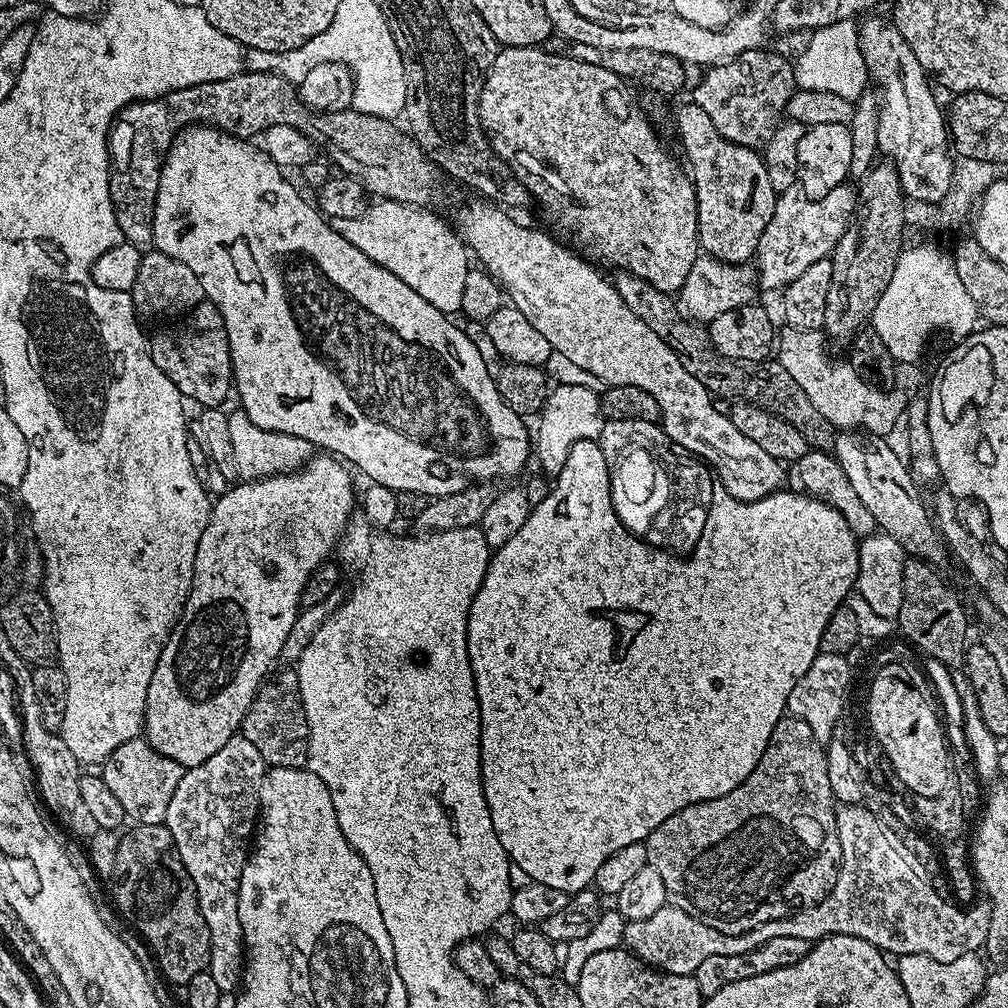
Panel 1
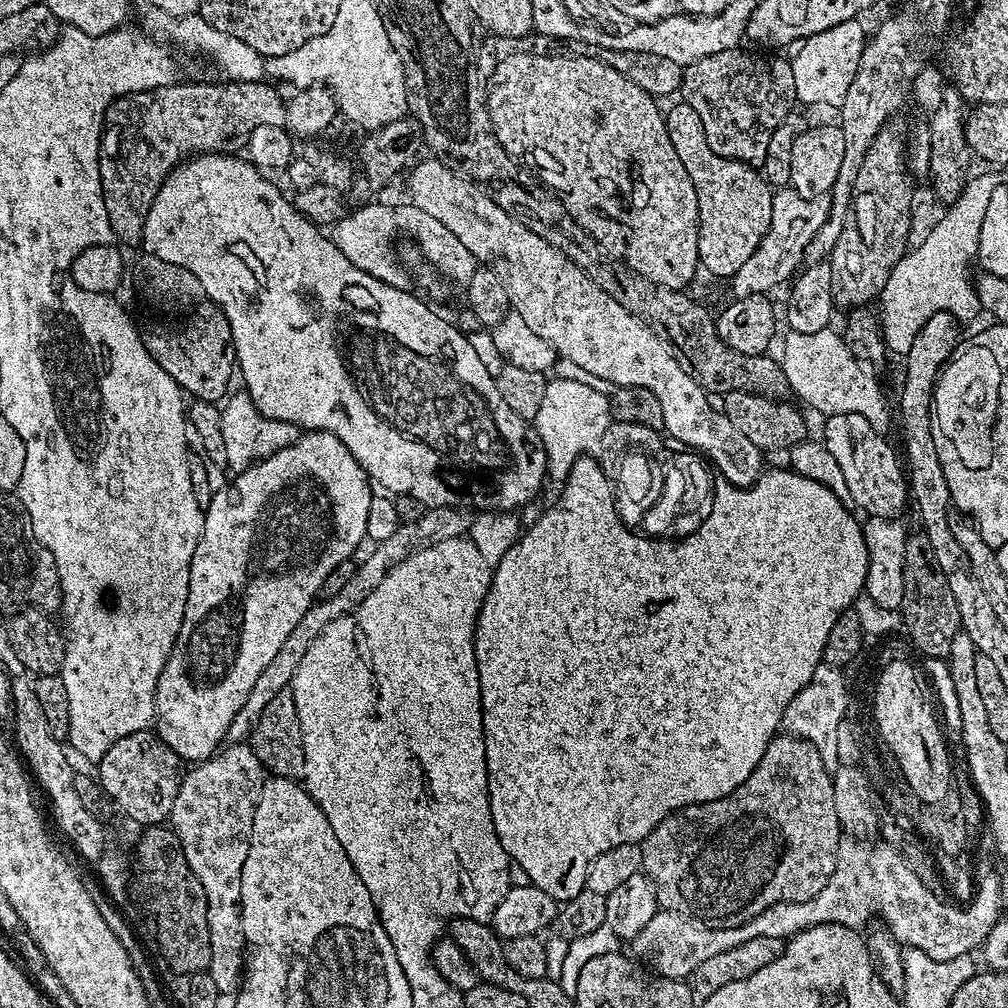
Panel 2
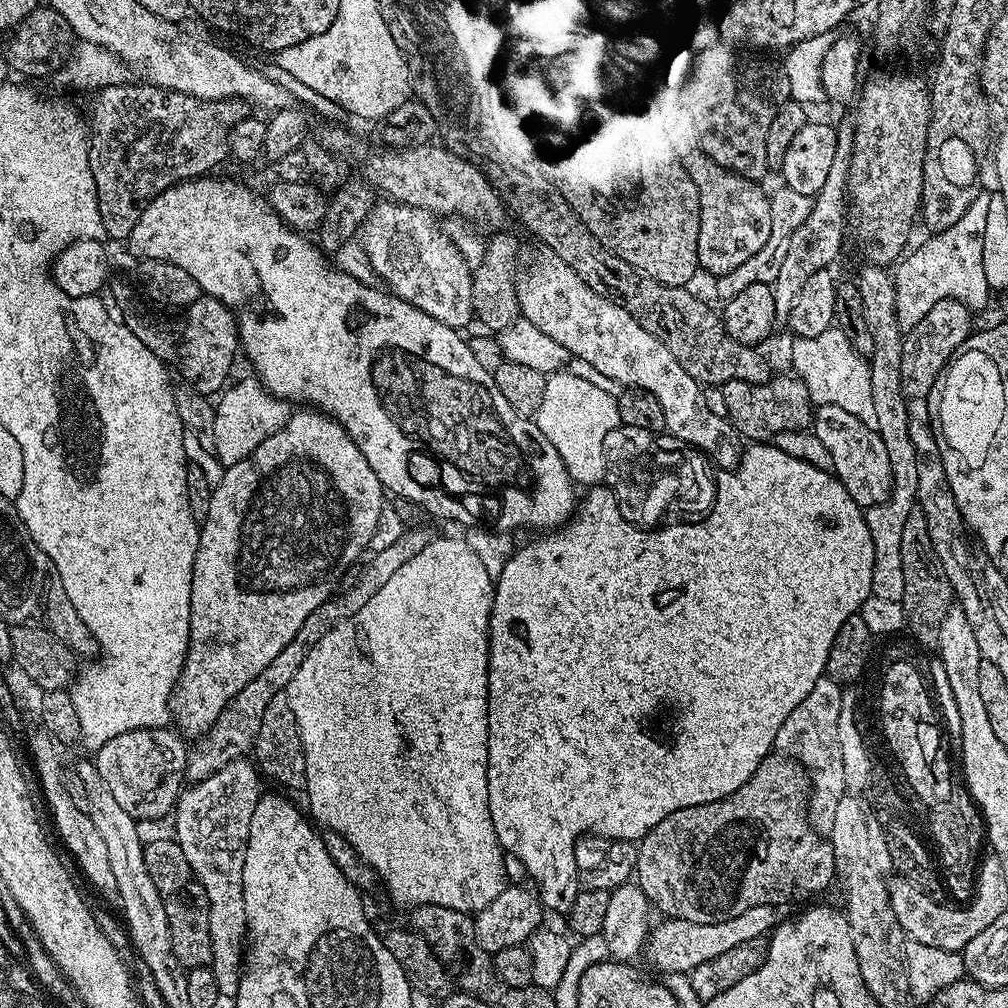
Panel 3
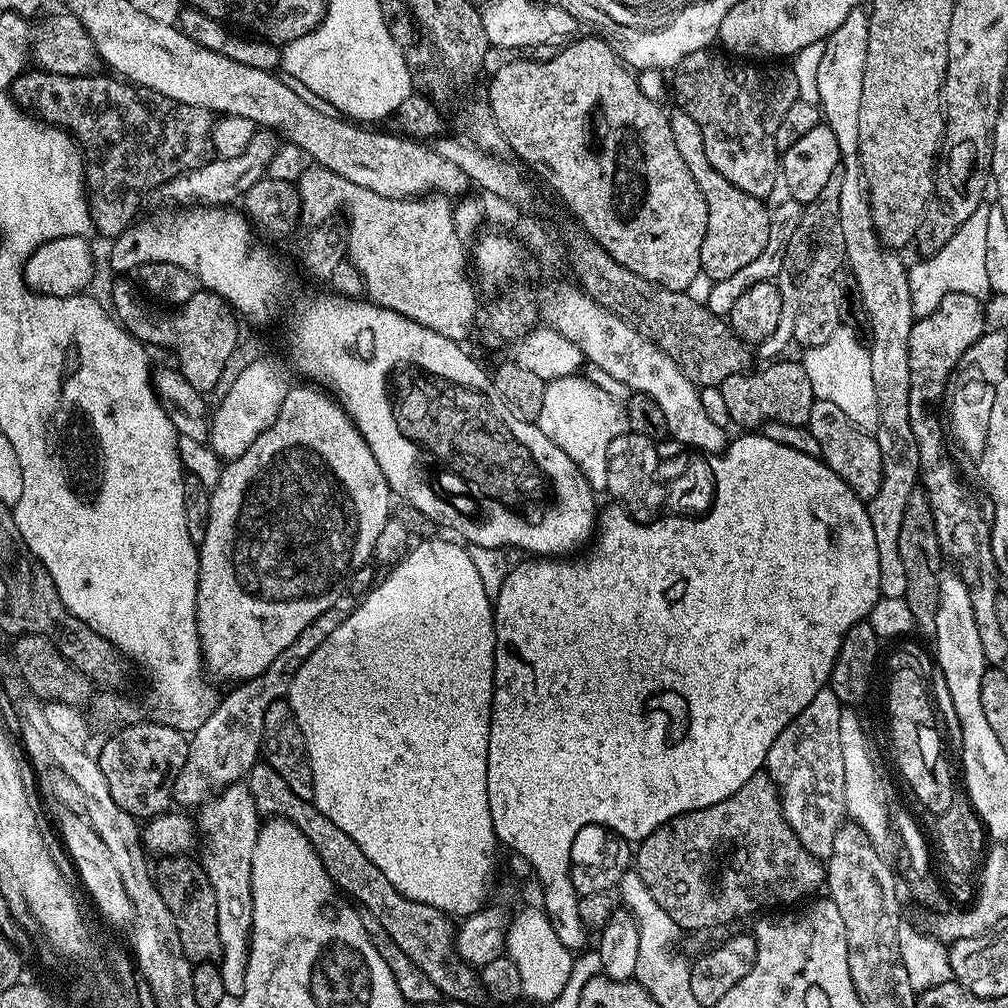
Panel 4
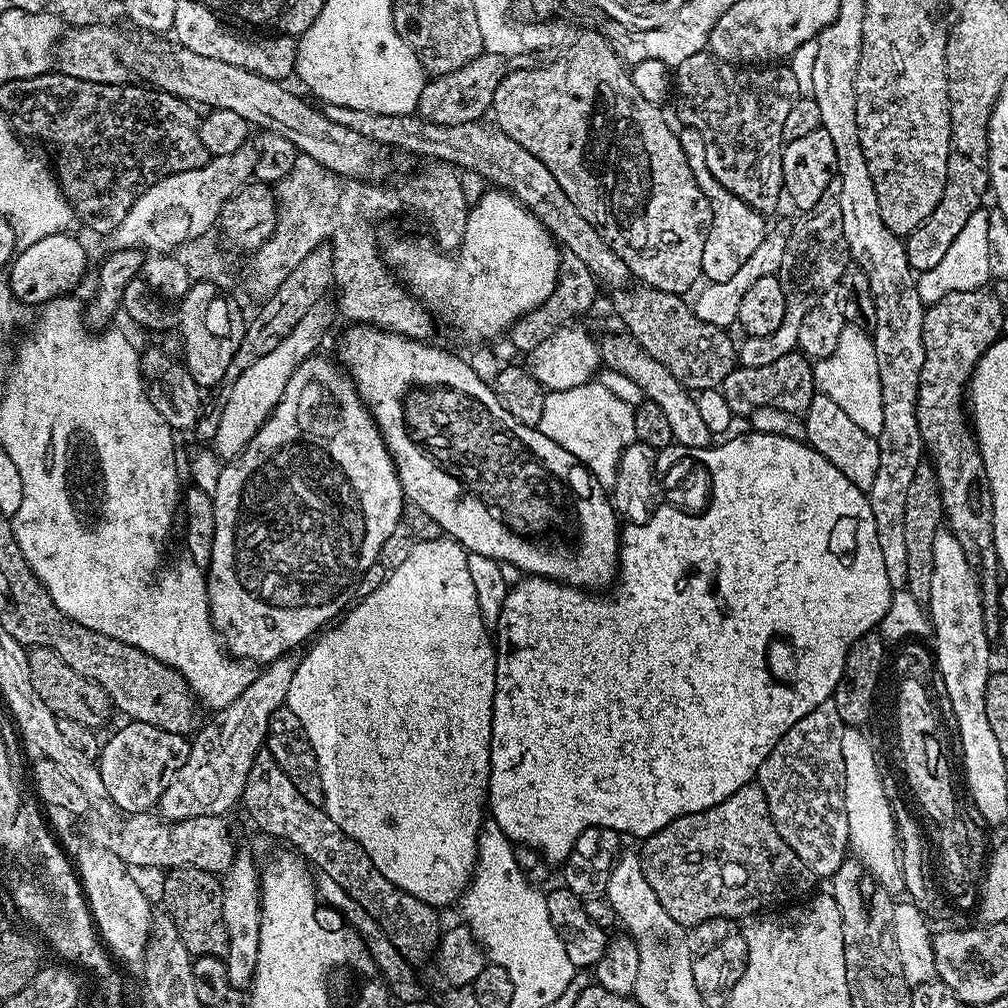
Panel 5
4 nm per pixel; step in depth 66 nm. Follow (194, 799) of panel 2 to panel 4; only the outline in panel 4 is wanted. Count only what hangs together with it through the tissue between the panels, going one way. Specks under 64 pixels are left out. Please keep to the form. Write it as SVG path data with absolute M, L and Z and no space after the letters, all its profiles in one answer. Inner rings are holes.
M237 782L220 789L211 798L199 805L198 832L204 836L204 844L208 849L204 852L202 867L210 886L214 886L214 898L218 906L218 942L222 942L220 956L220 973L225 996L240 996L246 990L246 962L248 947L252 941L252 891L250 890L250 866L254 858L254 842L260 833L261 817L256 810L256 803L250 794L247 783Z

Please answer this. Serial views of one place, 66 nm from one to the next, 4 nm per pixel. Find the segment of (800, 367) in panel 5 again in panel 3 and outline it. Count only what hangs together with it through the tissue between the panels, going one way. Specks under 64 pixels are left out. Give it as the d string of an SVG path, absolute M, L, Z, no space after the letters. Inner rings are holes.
M794 374L773 375L765 384L731 380L722 385L726 398L726 418L748 442L768 442L783 431L807 432L814 419L814 405L806 386Z

